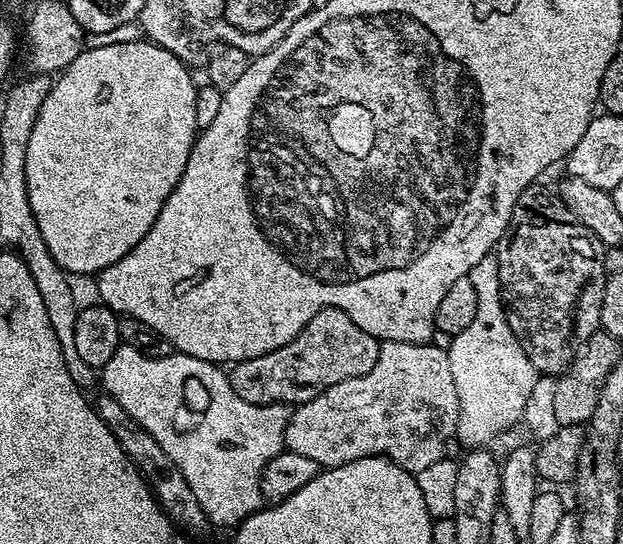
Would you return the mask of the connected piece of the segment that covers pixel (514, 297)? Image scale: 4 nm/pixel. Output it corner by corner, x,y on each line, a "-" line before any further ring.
536,189
521,193
514,205
514,213
510,213
510,221
504,235
494,248
498,261
498,281
500,297
504,300
504,311
508,315
510,329
518,337
526,357
534,365
541,376
559,377
572,363
580,346
600,330
600,314
602,313
602,289
606,278
604,271
605,248
566,209
566,205
555,194
539,195

